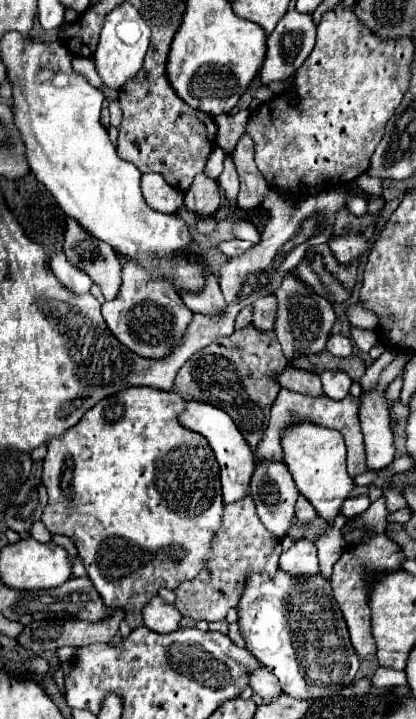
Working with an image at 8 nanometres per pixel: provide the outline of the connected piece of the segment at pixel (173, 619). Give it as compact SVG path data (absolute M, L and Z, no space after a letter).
M154 596L144 608L142 608L142 616L144 616L144 624L160 634L172 632L176 628L180 628L180 612L168 604L166 600L162 600L160 596Z

